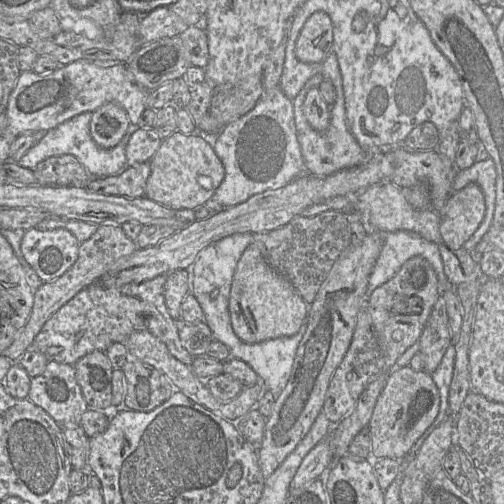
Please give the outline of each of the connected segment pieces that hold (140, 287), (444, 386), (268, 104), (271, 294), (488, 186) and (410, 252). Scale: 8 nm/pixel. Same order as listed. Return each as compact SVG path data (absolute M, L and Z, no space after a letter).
M162 274L118 288L93 283L51 315L28 350L40 352L48 361L73 365L94 350L105 351L112 343L124 343L134 331L147 330L162 341L176 359L191 366L194 356L182 345L177 322L165 304L166 279L167 274Z
M450 345L446 350L440 365L431 374L431 377L439 390L439 395L440 395L439 413L435 418L435 420L433 421L433 423L417 439L415 444L410 449L409 453L404 457L407 460L416 459L416 454L419 451L425 439L450 414L448 396L449 396L450 384L453 377L454 366L455 366L455 357L456 357L456 352L455 352L454 345Z
M279 87L266 91L249 112L225 125L217 136L204 135L204 137L212 143L225 170L225 177L222 183L211 199L201 206L210 212L227 209L265 190L281 188L304 173L309 173L306 170L298 141L293 102L285 96Z
M258 244L249 245L237 263L230 290L229 313L235 334L247 343L293 336L308 321L308 309L290 281L268 264Z
M492 158L475 162L471 167L457 172L453 181L453 192L461 190L468 184L477 184L484 194L486 212L483 221L475 233L464 243L463 248L470 252L489 230L495 210L496 201L496 167Z
M400 230L383 234L383 246L370 274L365 298L369 298L377 287L393 278L402 265L415 256L422 256L432 265L442 288L454 287L445 275L438 244L410 231Z

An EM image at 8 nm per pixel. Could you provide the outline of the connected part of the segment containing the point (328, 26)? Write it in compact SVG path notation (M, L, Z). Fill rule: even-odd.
M325 12L313 13L305 22L296 42L296 57L305 63L323 61L334 45L333 25Z

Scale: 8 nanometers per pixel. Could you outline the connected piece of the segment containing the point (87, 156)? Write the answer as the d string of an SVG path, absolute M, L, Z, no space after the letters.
M82 112L46 131L44 136L28 149L17 163L24 168L33 170L39 162L49 157L70 154L75 156L93 176L107 177L120 173L128 166L126 159L127 143L131 135L140 129L140 127L137 123L129 124L126 134L122 137L120 142L112 148L105 149L98 146L91 137L91 117L92 112Z

